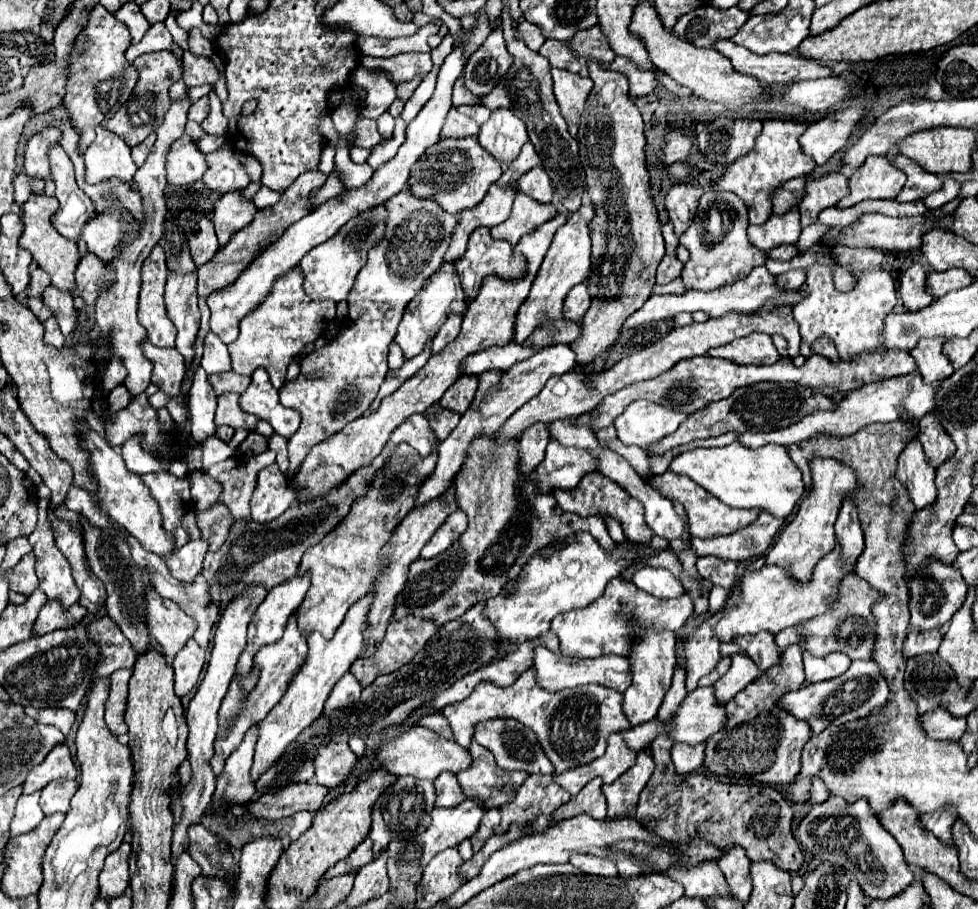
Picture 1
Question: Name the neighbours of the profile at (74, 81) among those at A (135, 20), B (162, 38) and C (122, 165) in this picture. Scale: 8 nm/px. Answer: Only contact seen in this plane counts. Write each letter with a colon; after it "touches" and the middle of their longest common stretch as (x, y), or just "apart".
A: touches (125, 26)
B: touches (126, 56)
C: touches (95, 136)

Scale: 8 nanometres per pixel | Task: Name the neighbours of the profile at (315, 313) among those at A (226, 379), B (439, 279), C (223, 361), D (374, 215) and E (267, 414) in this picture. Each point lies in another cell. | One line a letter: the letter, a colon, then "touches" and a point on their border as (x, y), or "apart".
A: touches (239, 373)
B: apart
C: touches (229, 356)
D: touches (307, 293)
E: touches (268, 375)

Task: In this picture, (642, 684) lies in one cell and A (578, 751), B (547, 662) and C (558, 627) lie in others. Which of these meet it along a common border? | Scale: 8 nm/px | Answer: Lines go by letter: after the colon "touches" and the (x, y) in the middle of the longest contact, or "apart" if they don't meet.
A: touches (624, 712)
B: touches (631, 675)
C: touches (644, 633)

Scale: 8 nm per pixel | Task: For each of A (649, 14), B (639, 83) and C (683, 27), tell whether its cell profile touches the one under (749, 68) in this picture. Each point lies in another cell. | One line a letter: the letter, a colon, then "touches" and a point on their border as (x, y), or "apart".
A: touches (738, 70)
B: apart
C: touches (720, 39)

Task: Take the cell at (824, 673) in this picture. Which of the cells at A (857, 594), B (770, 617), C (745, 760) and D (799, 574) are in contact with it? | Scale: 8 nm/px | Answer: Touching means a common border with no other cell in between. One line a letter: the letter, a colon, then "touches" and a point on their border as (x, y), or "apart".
A: touches (828, 654)
B: apart
C: touches (803, 669)
D: apart

